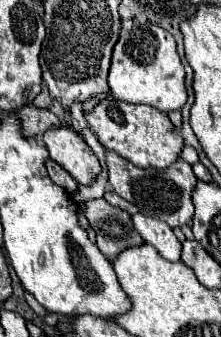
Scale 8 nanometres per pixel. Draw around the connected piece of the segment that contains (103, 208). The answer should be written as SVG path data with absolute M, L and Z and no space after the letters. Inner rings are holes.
M106 199L88 201L84 213L96 231L96 247L108 257L108 261L114 261L116 255L128 247L142 245L142 237L132 225L132 215L112 207Z

